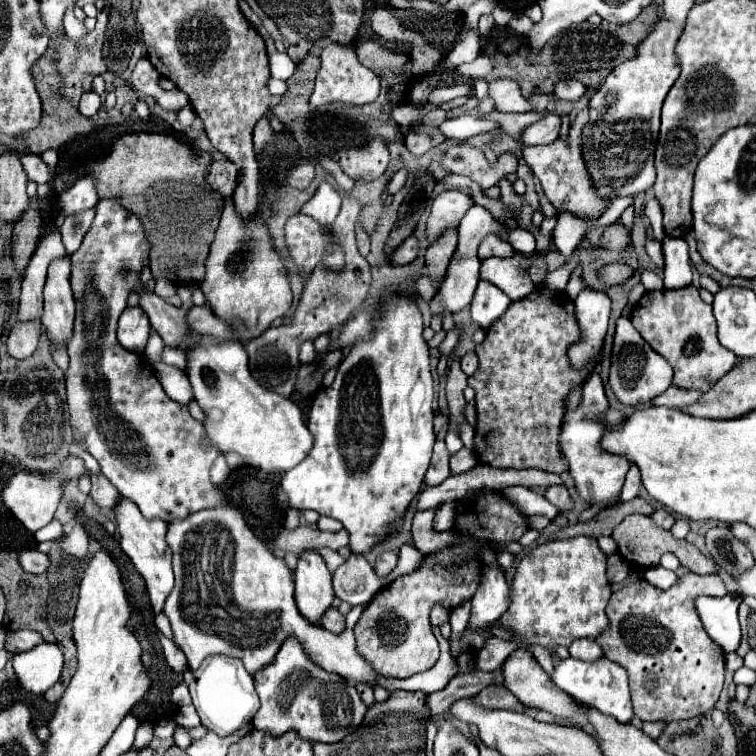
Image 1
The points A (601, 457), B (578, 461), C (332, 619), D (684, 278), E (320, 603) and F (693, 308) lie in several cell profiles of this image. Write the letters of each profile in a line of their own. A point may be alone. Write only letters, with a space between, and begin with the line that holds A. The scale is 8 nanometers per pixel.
A B
C
D
E
F

